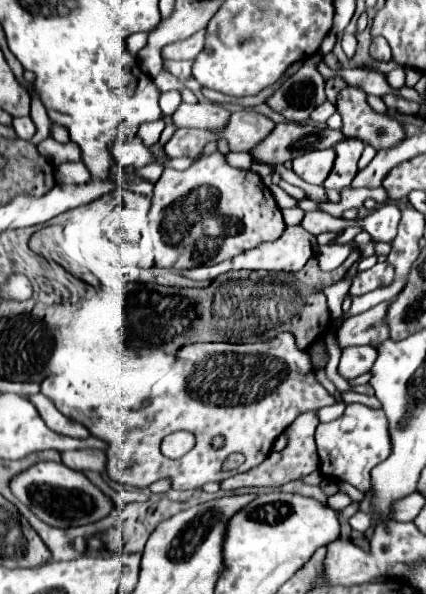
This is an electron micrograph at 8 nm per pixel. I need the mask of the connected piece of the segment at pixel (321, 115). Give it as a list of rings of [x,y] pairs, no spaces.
[[[327,100],[323,106],[319,106],[317,110],[313,110],[313,116],[309,116],[313,122],[317,122],[317,124],[323,124],[331,114],[335,112],[335,106]]]

